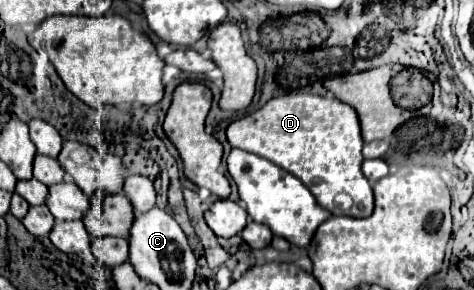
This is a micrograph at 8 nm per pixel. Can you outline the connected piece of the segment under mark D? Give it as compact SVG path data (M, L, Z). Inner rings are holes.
M290 91L288 95L274 97L262 109L232 121L226 129L226 137L232 147L256 153L298 177L316 197L316 203L320 203L320 207L332 215L372 215L372 187L360 171L364 161L364 143L358 115L350 105L338 101L332 92L320 96L304 91Z

